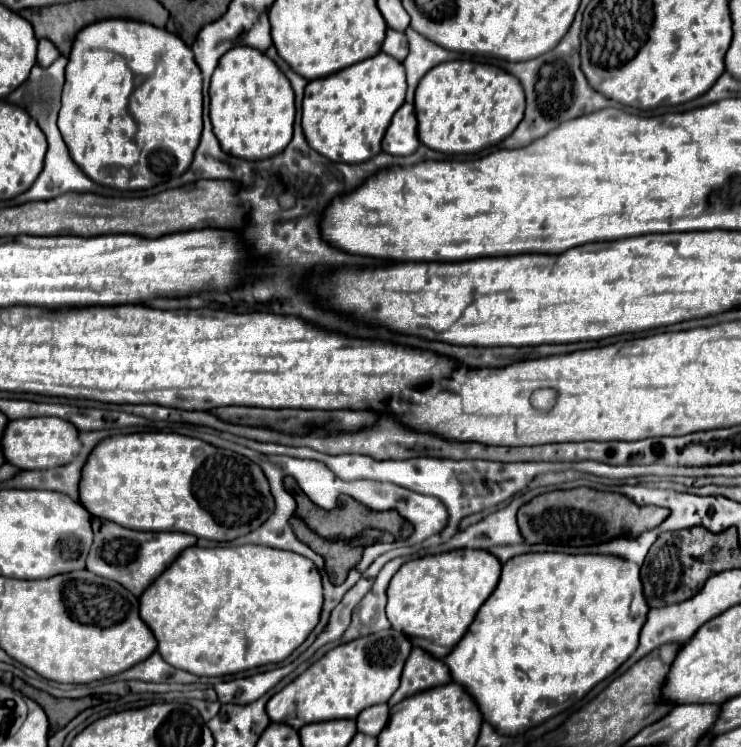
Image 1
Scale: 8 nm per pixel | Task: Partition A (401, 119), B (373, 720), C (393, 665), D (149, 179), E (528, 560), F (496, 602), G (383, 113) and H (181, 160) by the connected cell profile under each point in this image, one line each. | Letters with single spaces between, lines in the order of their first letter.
A
B
C
D H
E F
G

